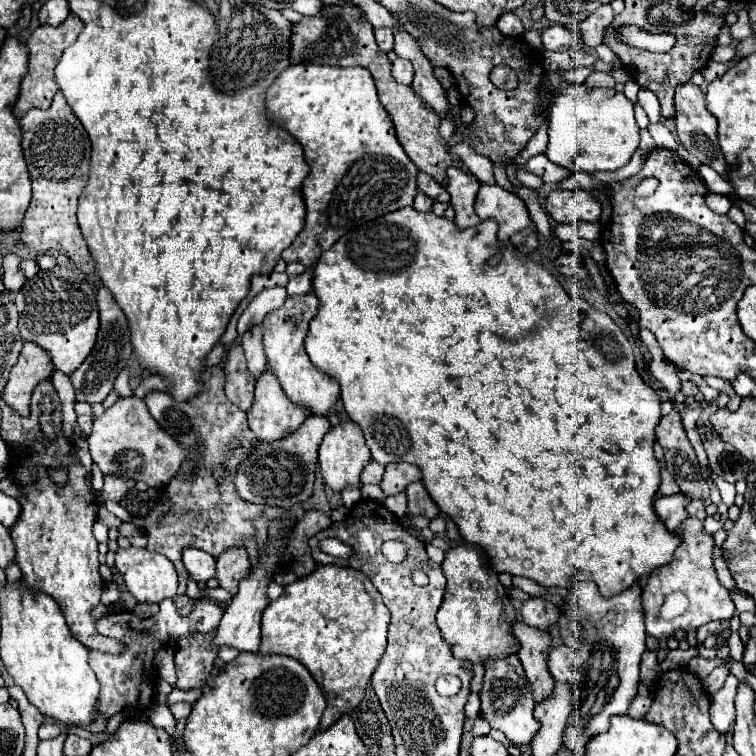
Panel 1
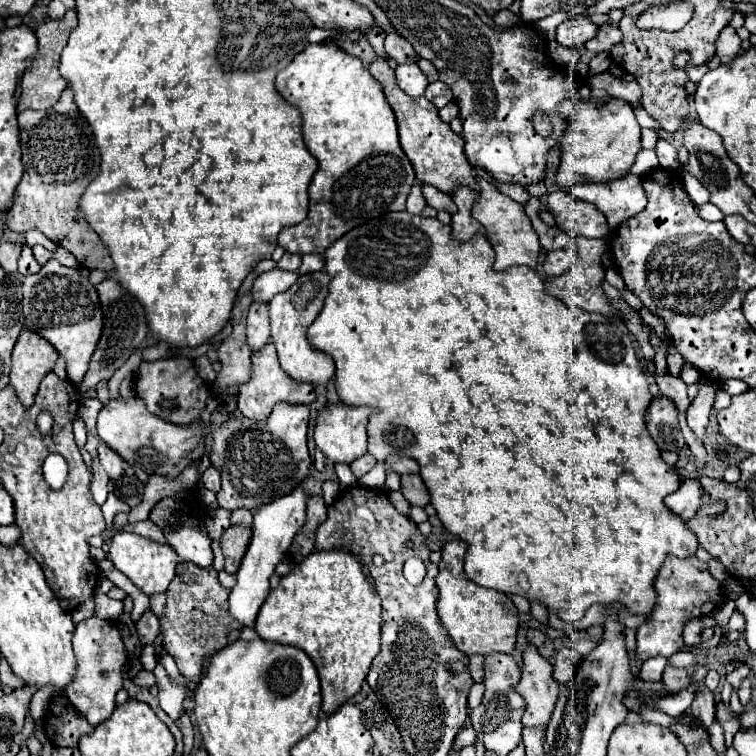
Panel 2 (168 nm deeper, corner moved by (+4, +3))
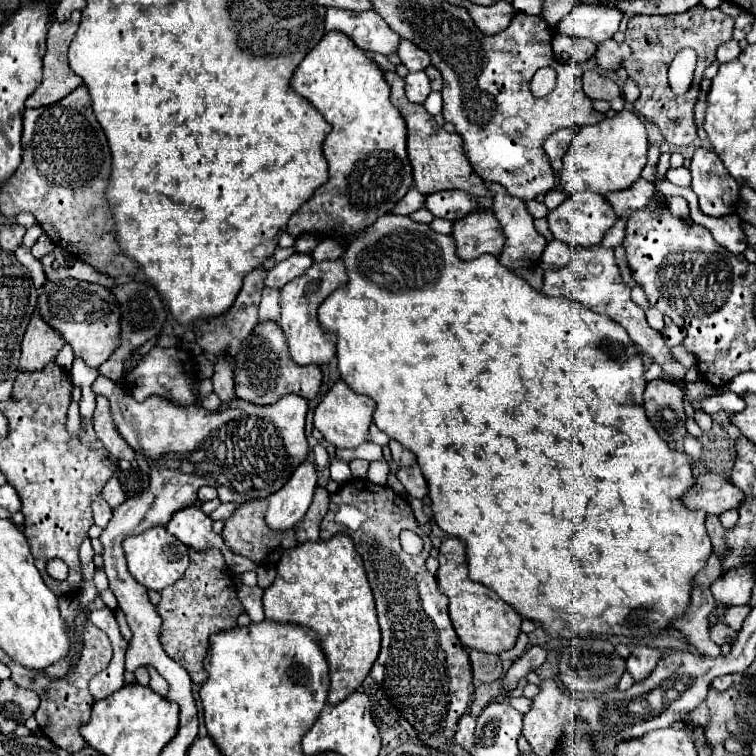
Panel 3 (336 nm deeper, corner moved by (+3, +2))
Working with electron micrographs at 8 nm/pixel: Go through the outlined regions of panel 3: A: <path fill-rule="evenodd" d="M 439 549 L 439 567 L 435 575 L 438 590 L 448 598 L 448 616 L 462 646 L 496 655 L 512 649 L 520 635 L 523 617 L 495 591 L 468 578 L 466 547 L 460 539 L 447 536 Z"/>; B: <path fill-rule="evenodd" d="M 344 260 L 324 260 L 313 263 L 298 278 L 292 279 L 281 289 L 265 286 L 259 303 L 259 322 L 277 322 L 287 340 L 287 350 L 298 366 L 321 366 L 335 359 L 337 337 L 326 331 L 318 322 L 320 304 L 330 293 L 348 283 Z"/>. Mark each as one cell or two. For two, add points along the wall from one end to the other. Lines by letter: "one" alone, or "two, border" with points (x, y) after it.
A: one
B: two, border (281, 289), (279, 292), (280, 314), (277, 322)

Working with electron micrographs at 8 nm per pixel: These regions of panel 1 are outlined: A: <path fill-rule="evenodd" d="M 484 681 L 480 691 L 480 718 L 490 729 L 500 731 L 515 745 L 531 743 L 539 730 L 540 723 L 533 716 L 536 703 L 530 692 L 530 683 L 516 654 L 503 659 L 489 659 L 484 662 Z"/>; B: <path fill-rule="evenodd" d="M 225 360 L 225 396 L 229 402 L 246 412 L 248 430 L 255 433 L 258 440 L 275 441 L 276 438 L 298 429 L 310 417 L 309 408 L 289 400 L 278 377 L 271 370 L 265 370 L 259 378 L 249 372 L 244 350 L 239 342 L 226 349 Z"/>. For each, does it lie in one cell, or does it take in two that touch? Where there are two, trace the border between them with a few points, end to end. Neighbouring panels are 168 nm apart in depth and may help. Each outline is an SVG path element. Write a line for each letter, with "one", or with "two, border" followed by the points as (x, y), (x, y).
A: one
B: two, border (256, 378), (252, 402), (245, 411)

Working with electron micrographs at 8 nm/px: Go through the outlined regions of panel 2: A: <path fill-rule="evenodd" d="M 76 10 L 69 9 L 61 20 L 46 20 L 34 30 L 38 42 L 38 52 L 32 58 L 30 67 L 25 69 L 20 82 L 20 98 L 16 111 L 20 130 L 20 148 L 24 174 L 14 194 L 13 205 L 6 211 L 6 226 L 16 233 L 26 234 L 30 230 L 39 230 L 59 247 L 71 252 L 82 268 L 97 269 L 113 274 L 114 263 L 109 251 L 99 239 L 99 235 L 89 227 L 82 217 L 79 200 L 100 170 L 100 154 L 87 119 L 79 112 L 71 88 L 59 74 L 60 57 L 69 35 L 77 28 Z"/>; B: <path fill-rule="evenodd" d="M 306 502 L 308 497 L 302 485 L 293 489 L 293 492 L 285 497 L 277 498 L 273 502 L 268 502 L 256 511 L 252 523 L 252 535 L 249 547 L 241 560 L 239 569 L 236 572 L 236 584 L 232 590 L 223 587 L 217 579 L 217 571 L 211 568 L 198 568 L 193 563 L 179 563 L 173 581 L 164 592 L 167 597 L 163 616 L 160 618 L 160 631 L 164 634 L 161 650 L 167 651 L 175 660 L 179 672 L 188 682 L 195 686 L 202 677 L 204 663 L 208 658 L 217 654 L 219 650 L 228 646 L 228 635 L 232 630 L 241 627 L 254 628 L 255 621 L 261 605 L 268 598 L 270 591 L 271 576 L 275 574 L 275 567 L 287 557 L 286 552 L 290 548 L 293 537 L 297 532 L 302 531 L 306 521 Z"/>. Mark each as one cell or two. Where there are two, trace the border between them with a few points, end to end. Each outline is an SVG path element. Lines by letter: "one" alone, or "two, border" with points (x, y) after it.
A: two, border (67, 87), (49, 107), (39, 110), (28, 108), (18, 113)
B: two, border (230, 590), (227, 598), (227, 610), (239, 626)

